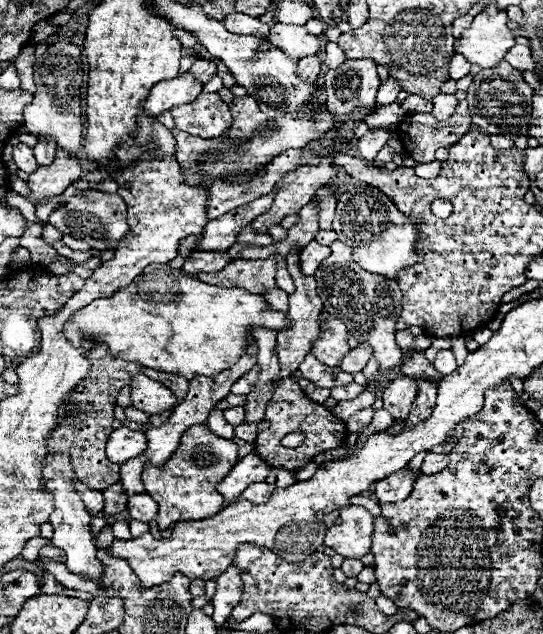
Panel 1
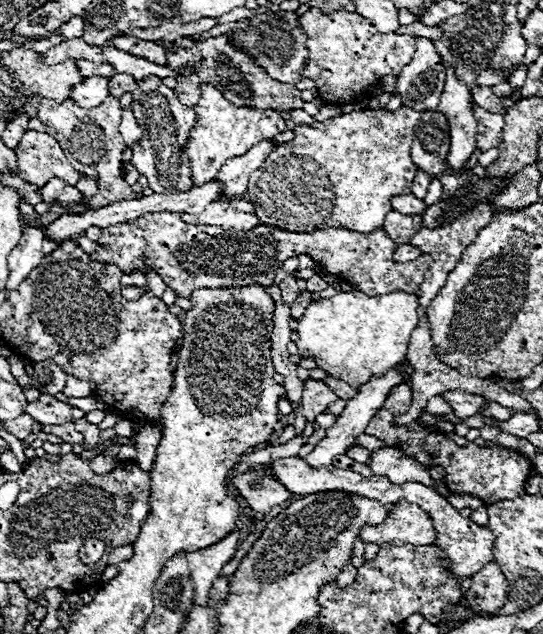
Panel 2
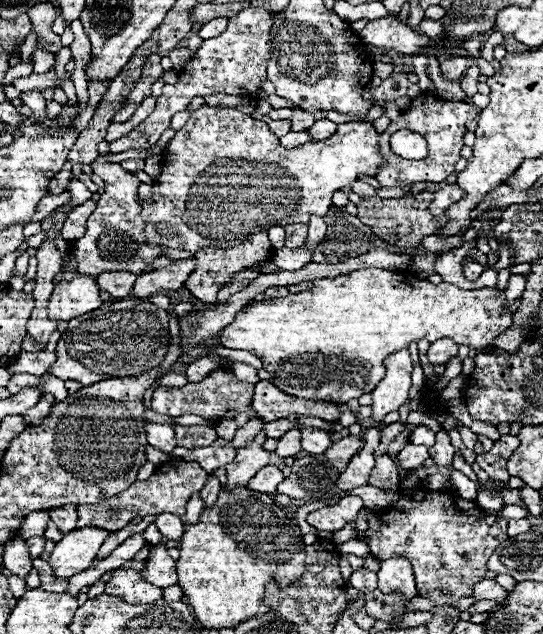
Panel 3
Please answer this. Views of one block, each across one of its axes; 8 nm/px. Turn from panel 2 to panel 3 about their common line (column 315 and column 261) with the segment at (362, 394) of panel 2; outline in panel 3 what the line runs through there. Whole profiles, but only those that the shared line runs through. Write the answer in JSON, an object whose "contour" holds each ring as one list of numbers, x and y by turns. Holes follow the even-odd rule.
{"contour":[[250,444,246,448,240,448,234,462,228,464,226,468,226,490,234,490,234,488,244,488,248,484,248,480,266,464,270,464,270,452,262,450,262,446,258,444]]}

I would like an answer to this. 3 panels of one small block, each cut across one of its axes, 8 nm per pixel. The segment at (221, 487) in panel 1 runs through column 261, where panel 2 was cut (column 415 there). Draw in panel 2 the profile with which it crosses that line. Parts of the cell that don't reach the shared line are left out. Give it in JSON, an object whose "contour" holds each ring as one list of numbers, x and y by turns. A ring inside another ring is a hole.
{"contour":[[378,448,372,452,372,462,368,464,372,468,374,474,386,476,396,484,404,484,404,482,422,482,426,486,434,486,438,494,450,496,452,492,446,488,444,480,432,480,430,472,424,464,420,464,418,460,404,456,400,450,396,448]]}

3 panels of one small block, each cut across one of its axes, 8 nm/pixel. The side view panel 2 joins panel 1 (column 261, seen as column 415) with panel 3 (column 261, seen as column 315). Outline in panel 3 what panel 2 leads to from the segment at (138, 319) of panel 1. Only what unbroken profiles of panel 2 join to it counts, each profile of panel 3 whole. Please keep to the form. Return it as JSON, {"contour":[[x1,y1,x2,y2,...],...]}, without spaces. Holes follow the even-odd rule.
{"contour":[[364,268,336,278,318,278,312,290,288,294,286,298,252,302,250,308,238,312,236,320,220,330,220,342,224,348,248,350,264,362,264,368,272,374,272,384,282,392,308,398,308,400,328,400,334,404,346,404,352,398,370,394,372,388,384,378,386,366,384,360,408,348,410,342,420,340,440,340,452,338,456,344,468,348,492,348,496,336,512,326,512,314,518,310,520,300,508,304,504,290,478,288,462,290,454,284,442,282,432,284,426,278,404,276,402,272,382,270,382,268]]}

